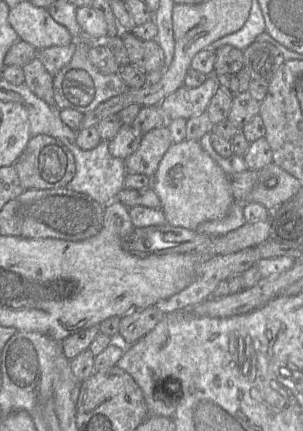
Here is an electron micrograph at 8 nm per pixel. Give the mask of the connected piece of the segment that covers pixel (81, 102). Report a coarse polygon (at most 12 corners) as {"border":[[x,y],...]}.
{"border":[[76,41],[53,76],[55,106],[85,114],[129,89],[119,73],[90,62]]}

